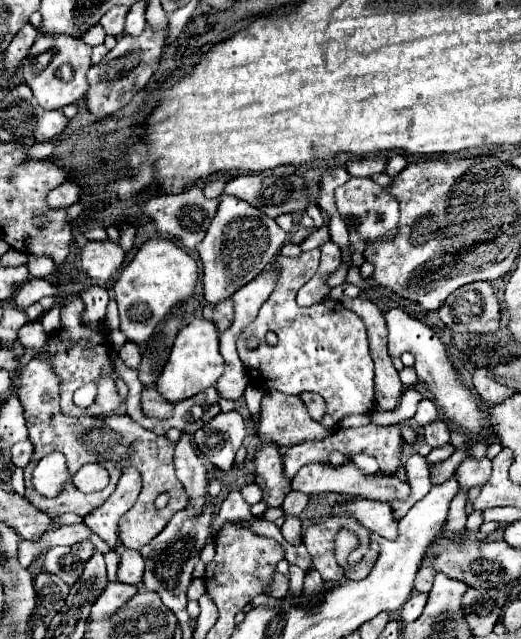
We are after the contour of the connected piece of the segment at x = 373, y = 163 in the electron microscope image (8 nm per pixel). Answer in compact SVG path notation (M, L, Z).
M369 157L365 161L349 159L347 171L353 177L371 177L371 175L377 175L377 173L385 171L385 159L381 159L381 157Z

